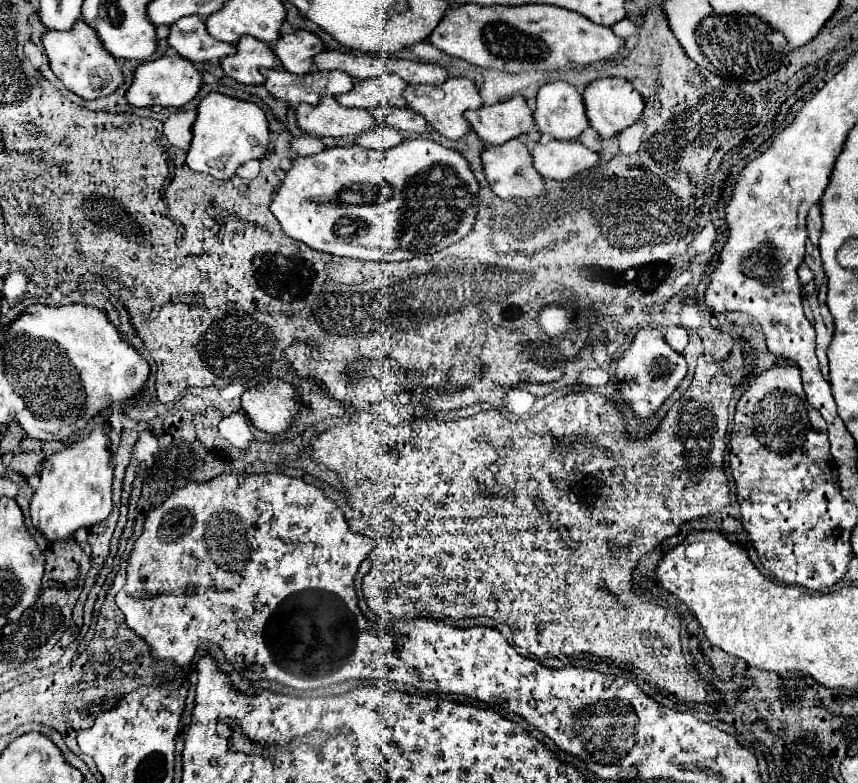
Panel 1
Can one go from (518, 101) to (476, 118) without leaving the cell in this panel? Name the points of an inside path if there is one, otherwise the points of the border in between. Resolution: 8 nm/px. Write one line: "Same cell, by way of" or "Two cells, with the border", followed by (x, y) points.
Same cell, by way of (501, 121), (481, 127), (474, 120)

